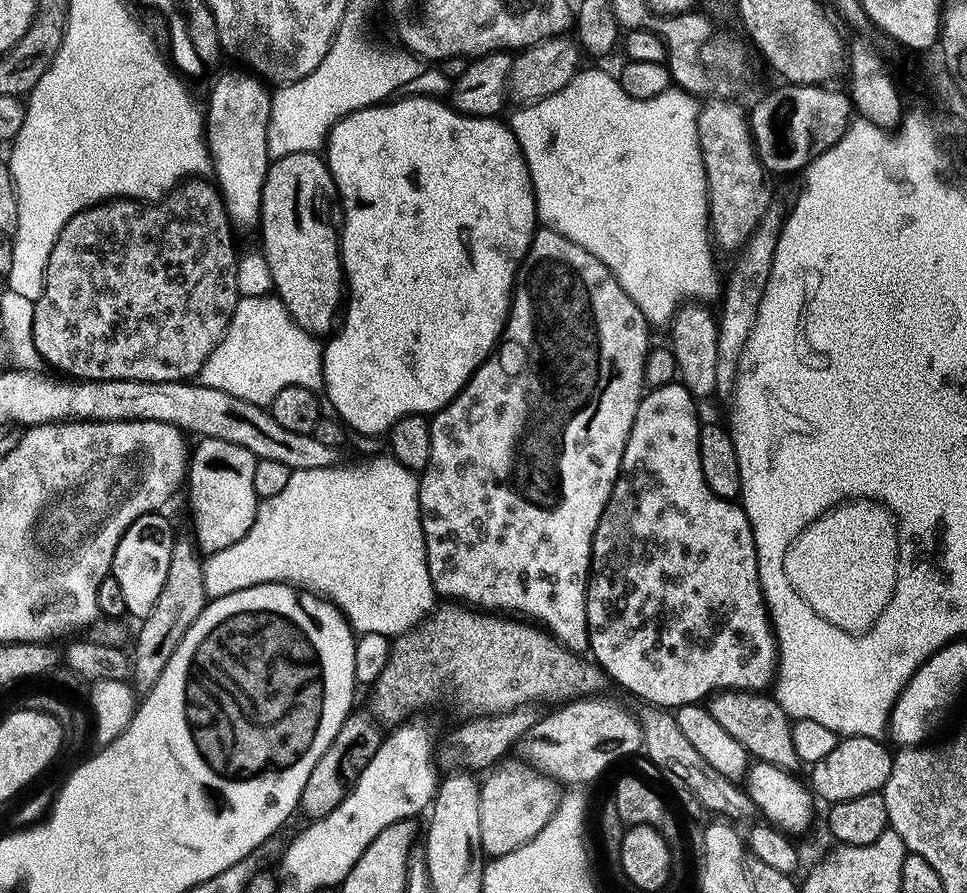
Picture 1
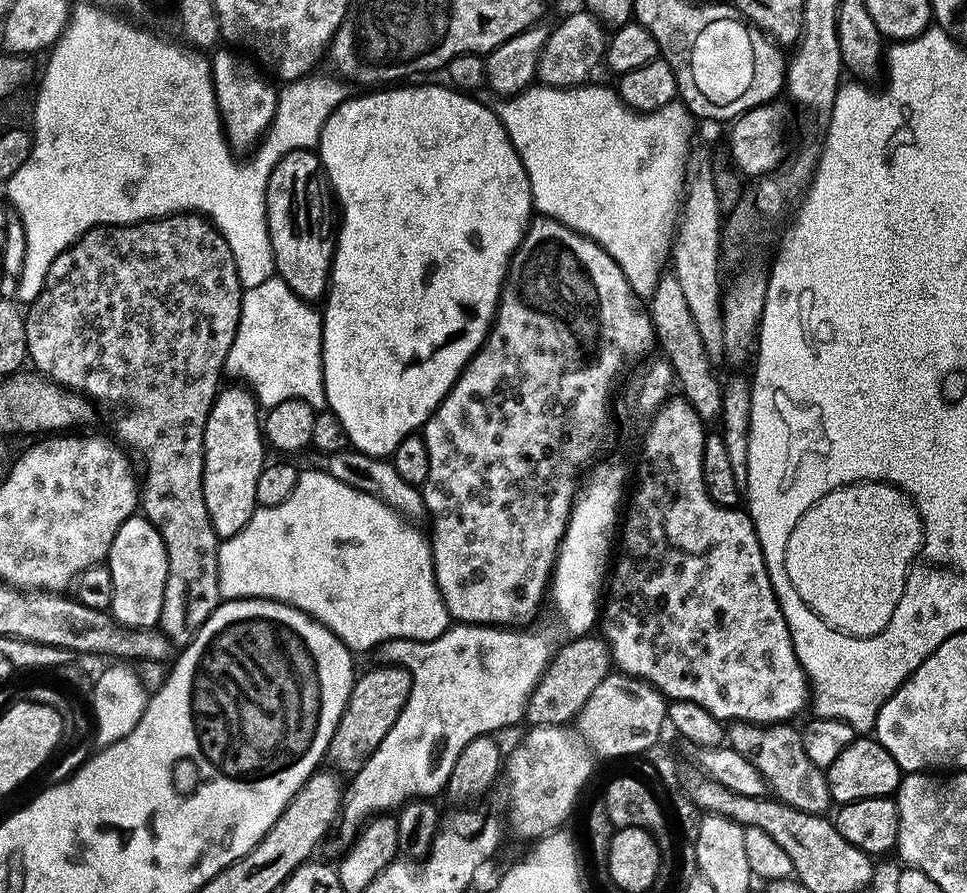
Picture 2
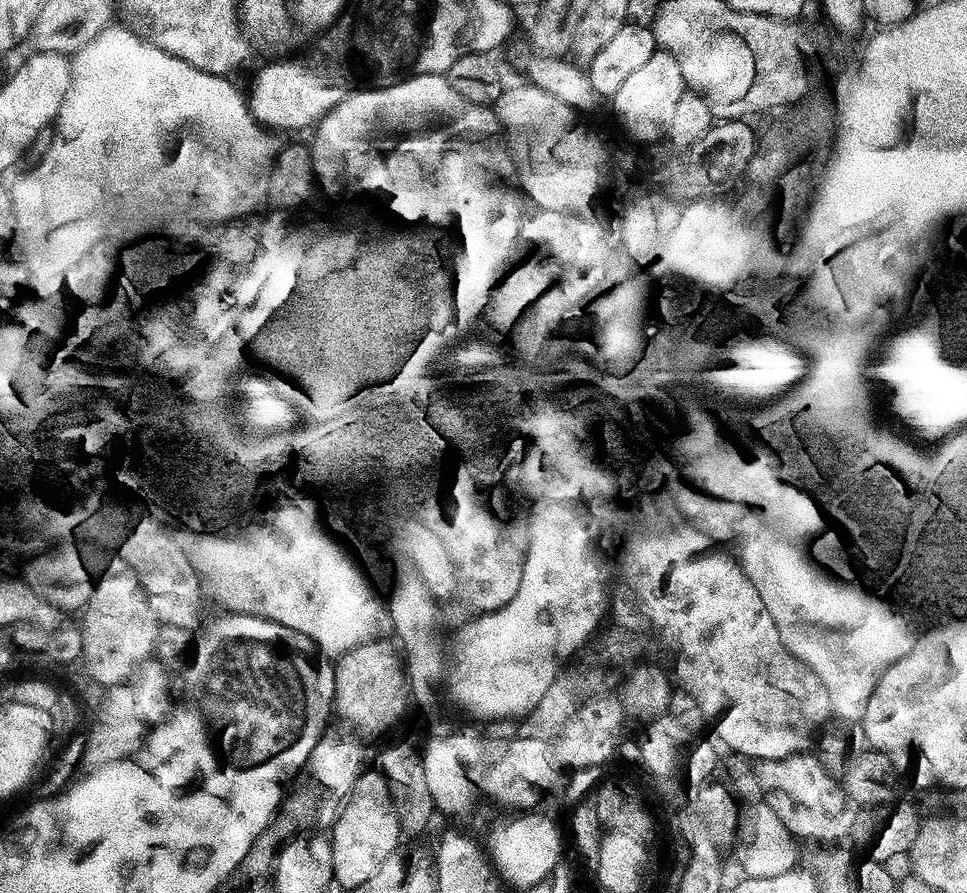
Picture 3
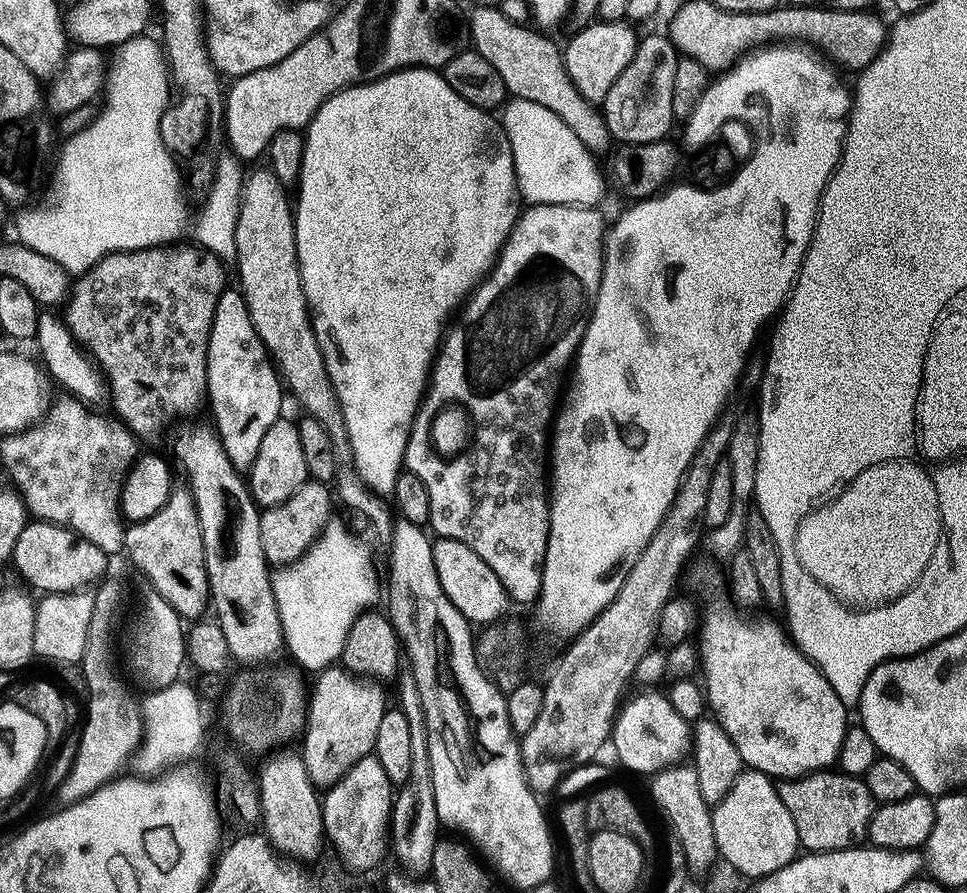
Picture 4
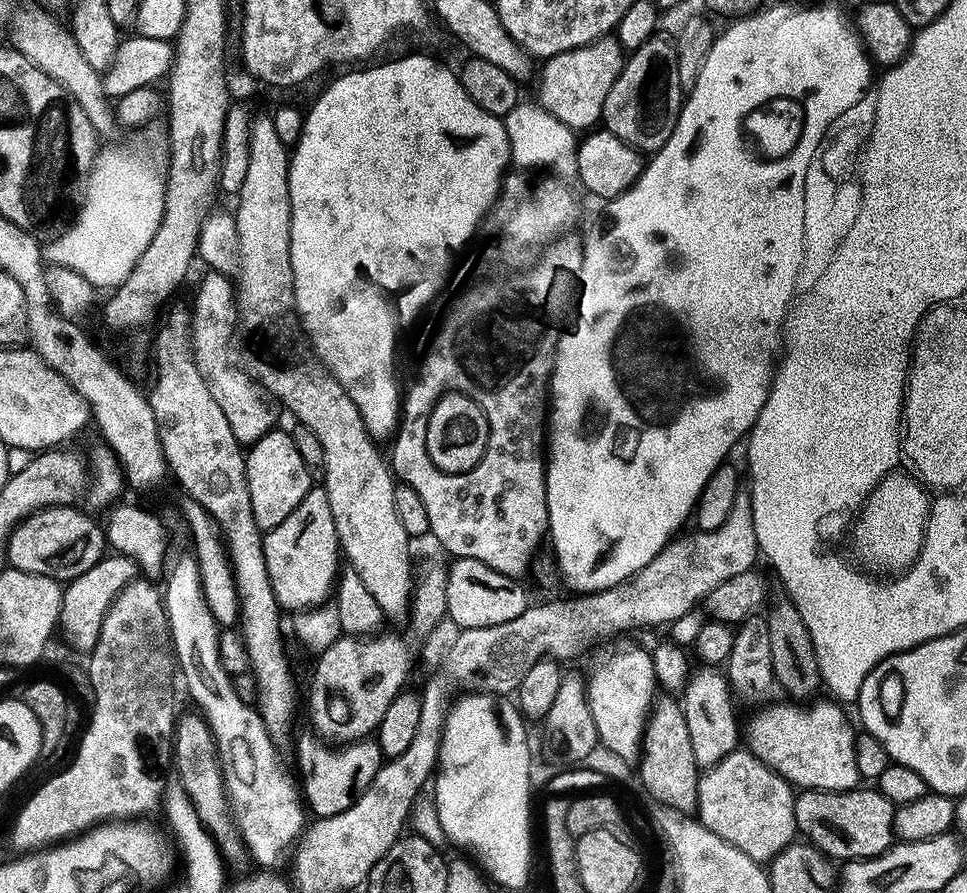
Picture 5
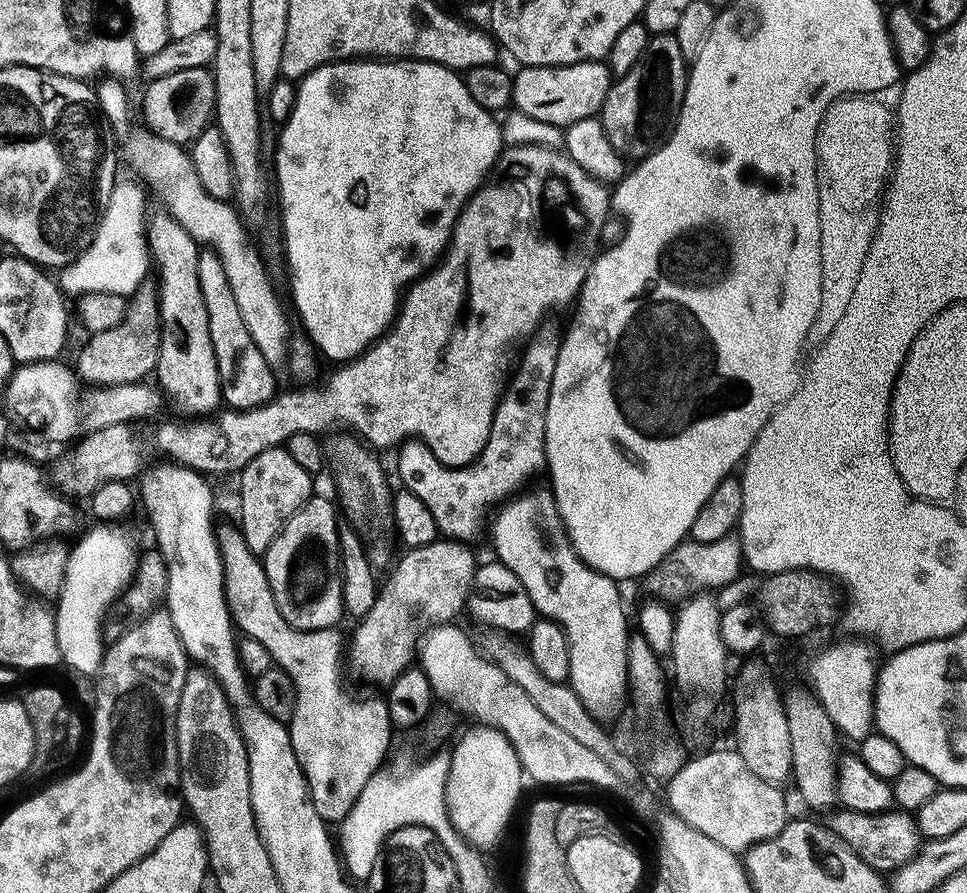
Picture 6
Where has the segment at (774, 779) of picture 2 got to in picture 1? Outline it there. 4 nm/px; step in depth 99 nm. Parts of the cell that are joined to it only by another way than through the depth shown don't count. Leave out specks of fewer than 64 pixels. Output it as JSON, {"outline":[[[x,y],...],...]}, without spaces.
{"outline":[[[720,690],[707,701],[706,707],[714,722],[718,722],[718,726],[722,726],[728,734],[734,734],[734,738],[738,738],[738,742],[742,742],[757,761],[795,769],[800,759],[798,754],[794,754],[792,720],[776,699],[764,695],[768,694],[760,690]]]}

